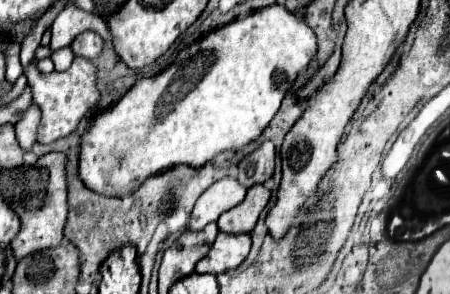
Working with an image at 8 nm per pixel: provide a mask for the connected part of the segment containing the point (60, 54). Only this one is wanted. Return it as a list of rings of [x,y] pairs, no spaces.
[[[64,47],[64,49],[58,49],[56,57],[52,55],[52,59],[56,59],[56,71],[66,71],[74,59],[74,53],[70,47]]]

